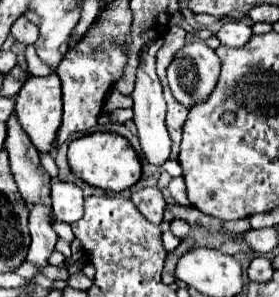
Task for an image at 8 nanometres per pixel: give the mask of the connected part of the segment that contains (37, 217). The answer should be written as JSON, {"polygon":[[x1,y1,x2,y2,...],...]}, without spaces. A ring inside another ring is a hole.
{"polygon":[[30,204,30,216,28,216,28,228,32,236,32,244,28,250,28,262,34,262,38,270,48,266,48,256,54,250,54,244,58,240,58,234,54,232,52,224,52,210,46,208,46,204]]}

